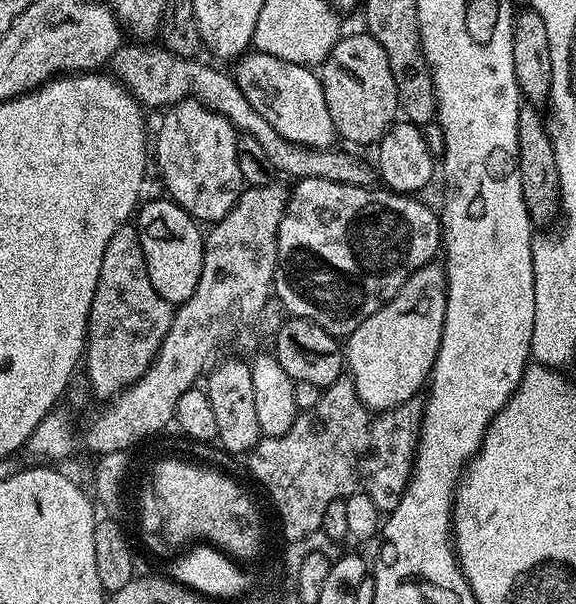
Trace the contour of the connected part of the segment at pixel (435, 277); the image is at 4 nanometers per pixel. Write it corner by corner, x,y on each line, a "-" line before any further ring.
432,261
417,269
384,307
365,317
346,336
346,370
357,397
373,413
391,411
416,398
428,382
441,345
447,308
447,273
437,264

